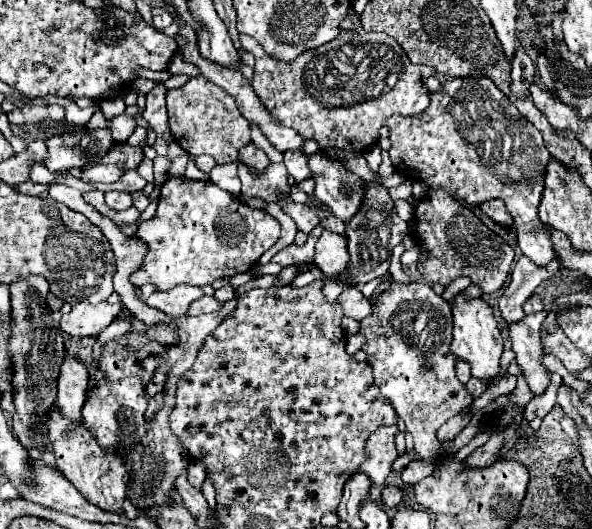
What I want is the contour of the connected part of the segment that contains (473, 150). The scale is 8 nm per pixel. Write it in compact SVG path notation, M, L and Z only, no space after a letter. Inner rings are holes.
M466 76L446 80L440 92L430 92L430 108L418 116L392 116L386 124L390 126L392 148L390 160L394 170L404 178L420 180L430 188L444 188L452 196L476 206L490 198L502 198L510 216L514 218L514 228L518 236L518 246L536 264L544 266L556 258L550 242L548 226L538 218L538 204L544 192L546 166L550 162L550 152L546 152L542 134L518 112L510 98L500 92L488 76Z

